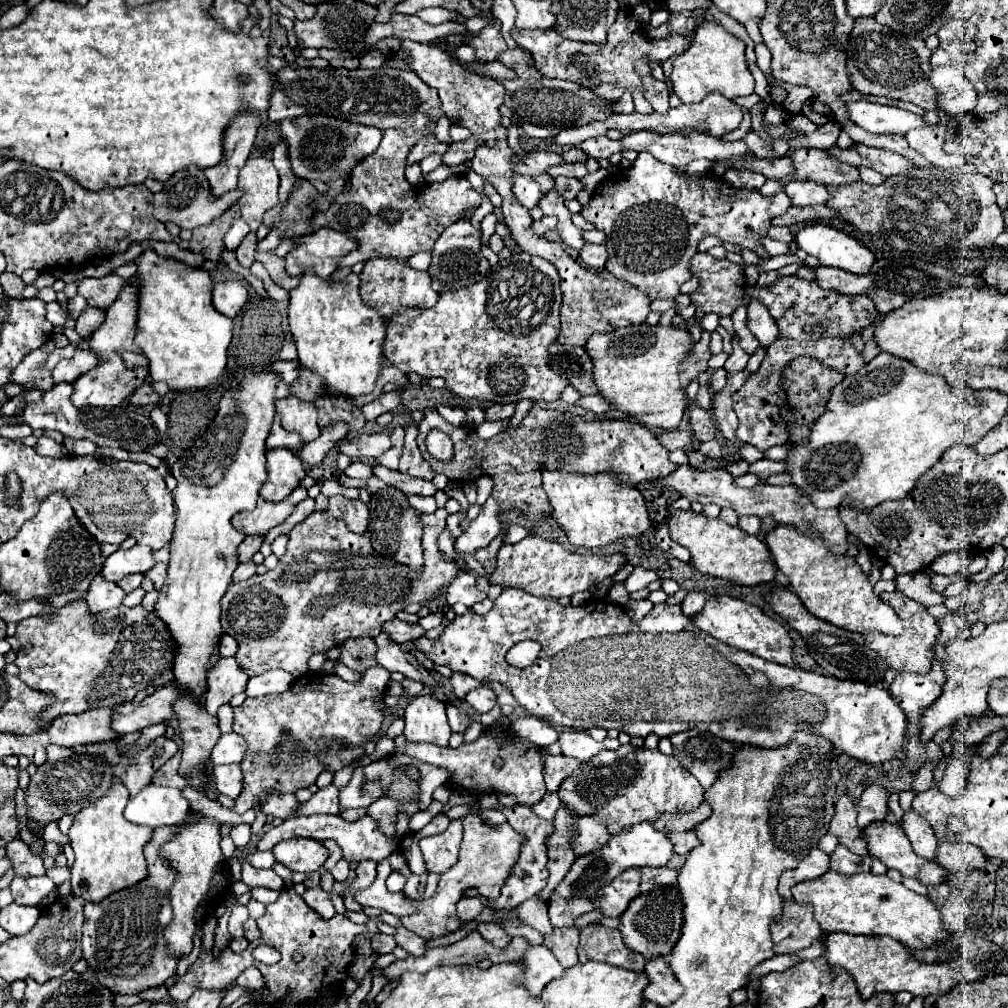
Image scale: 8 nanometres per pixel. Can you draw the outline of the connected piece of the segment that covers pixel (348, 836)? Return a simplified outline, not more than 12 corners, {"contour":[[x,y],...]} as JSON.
{"contour":[[366,814],[296,816],[264,832],[258,850],[296,836],[332,838],[348,862],[378,862],[398,846]]}

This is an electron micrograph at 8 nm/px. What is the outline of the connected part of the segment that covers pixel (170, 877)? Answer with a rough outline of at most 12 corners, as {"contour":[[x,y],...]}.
{"contour":[[144,846],[148,876],[84,904],[82,956],[118,994],[176,974],[166,948],[176,870]]}

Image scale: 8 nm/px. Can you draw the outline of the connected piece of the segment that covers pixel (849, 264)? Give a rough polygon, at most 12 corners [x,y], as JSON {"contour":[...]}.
{"contour":[[826,224],[802,228],[796,244],[822,266],[866,274],[876,260]]}

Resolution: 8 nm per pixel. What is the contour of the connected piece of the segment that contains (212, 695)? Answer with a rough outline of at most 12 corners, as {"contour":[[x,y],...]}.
{"contour":[[234,658],[208,672],[206,712],[246,690],[248,676]]}

